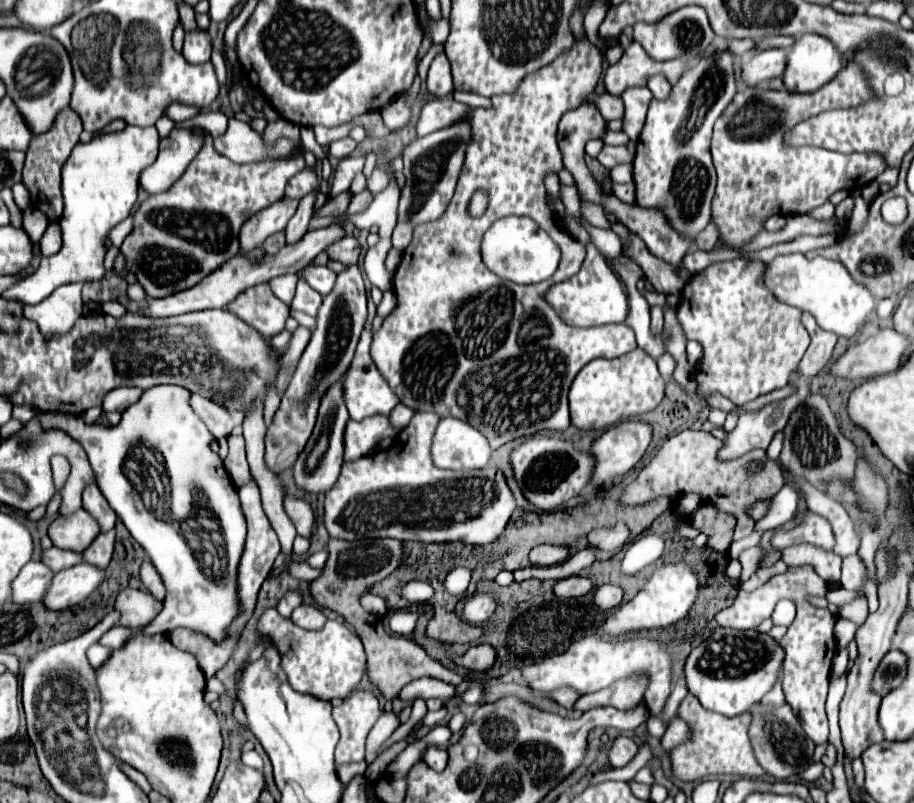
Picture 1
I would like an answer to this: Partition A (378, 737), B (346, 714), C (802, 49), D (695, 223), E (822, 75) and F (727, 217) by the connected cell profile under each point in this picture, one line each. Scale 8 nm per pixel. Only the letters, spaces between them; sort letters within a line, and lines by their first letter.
A
B
C E
D
F

